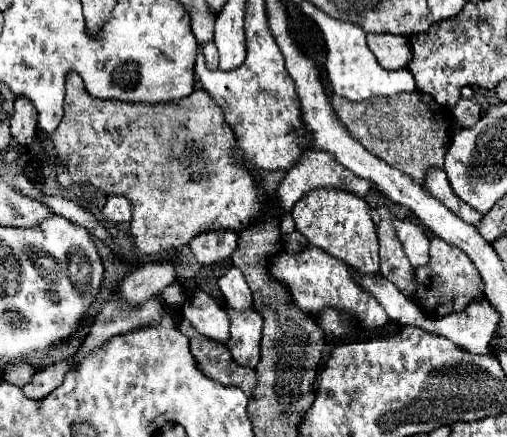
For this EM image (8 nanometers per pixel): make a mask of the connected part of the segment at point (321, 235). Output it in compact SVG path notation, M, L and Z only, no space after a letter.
M318 188L308 192L292 210L296 232L300 232L312 246L324 248L334 258L344 260L364 274L380 274L378 256L378 236L374 222L368 214L368 204L364 198L350 196L350 192L336 192Z

